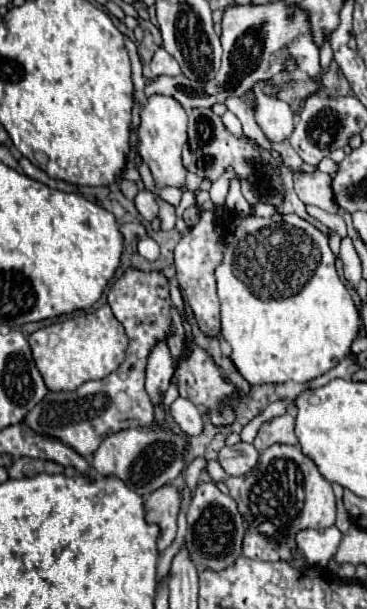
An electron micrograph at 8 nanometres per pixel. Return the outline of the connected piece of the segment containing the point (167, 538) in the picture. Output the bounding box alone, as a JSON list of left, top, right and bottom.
[145,483,183,551]

